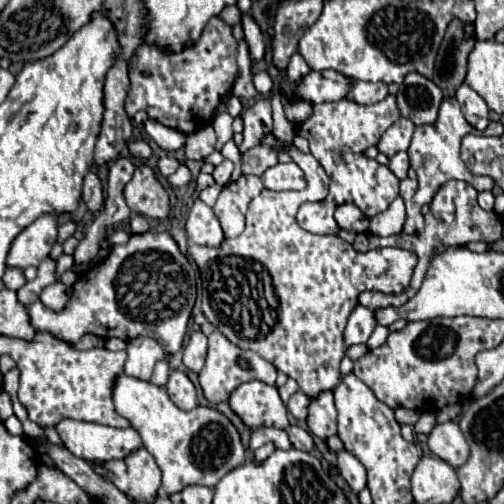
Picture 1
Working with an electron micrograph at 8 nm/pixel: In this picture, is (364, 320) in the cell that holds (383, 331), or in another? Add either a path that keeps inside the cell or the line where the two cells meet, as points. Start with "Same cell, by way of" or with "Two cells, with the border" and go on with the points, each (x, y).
Two cells, with the border (366, 344), (367, 340), (369, 340), (369, 338), (371, 337), (373, 330), (375, 330), (375, 328), (378, 325)

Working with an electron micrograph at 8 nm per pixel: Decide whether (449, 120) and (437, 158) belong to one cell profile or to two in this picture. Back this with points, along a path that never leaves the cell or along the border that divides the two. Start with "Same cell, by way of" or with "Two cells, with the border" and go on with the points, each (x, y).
Same cell, by way of (454, 147)

